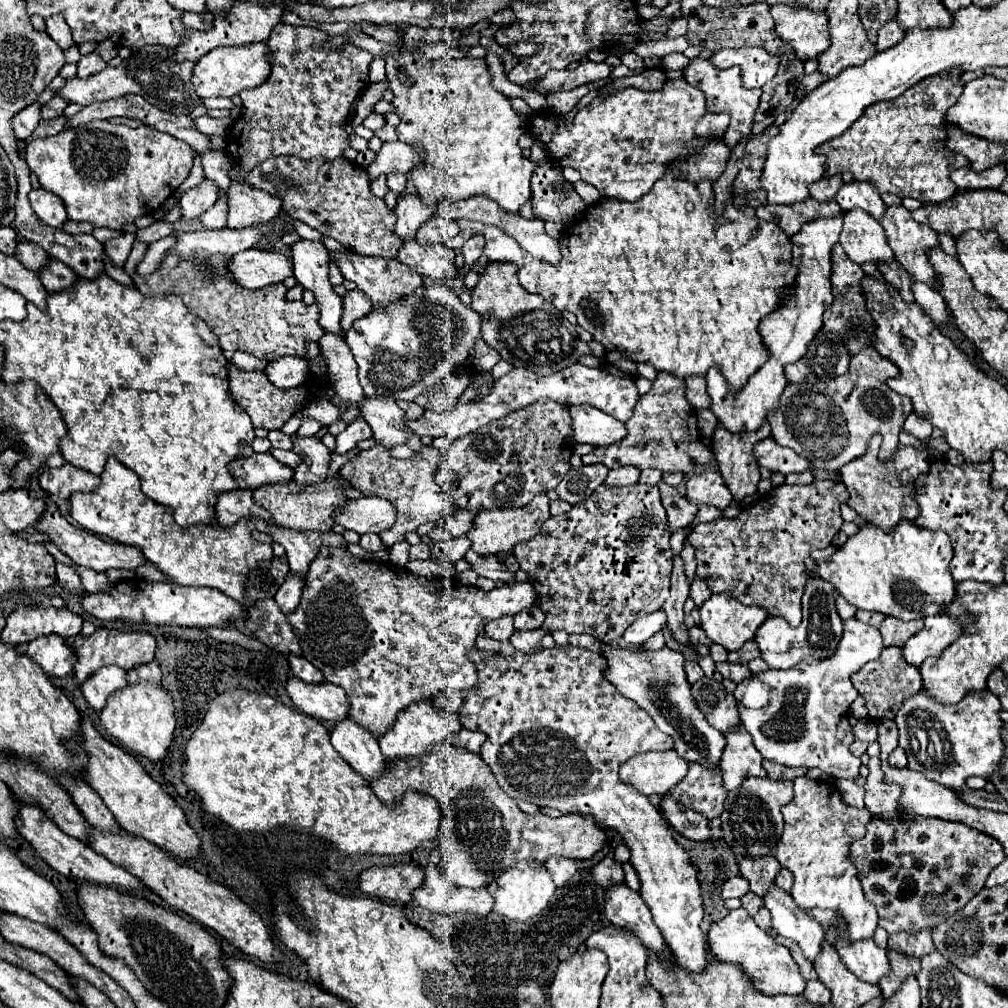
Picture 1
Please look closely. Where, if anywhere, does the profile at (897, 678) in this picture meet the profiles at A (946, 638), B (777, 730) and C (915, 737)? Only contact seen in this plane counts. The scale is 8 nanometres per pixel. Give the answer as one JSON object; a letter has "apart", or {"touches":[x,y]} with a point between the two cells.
{"A":{"touches":[907,661]},"B":{"touches":[861,668]},"C":{"touches":[905,700]}}

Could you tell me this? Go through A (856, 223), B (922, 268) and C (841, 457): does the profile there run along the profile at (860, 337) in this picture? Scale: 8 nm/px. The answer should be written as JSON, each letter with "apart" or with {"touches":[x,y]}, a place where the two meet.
{"A":{"touches":[847,255]},"B":"apart","C":{"touches":[862,349]}}

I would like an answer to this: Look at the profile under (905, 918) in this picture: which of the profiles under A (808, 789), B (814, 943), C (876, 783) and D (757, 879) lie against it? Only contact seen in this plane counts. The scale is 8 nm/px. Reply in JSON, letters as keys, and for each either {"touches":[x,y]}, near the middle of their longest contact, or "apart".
{"A":{"touches":[858,872]},"B":"apart","C":{"touches":[885,812]},"D":"apart"}

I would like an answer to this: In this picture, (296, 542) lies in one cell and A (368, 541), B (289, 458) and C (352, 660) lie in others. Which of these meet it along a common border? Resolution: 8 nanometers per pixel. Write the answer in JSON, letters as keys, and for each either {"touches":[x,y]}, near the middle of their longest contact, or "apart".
{"A":"apart","B":"apart","C":{"touches":[313,560]}}

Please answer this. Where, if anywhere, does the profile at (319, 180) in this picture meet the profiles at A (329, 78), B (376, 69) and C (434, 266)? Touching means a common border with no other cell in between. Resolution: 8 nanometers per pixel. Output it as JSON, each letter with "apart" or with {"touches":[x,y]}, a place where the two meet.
{"A":{"touches":[285,154]},"B":"apart","C":{"touches":[398,249]}}

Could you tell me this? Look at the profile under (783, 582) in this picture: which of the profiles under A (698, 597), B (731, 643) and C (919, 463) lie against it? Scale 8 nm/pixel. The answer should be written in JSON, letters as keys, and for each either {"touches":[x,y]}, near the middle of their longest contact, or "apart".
{"A":{"touches":[704,581]},"B":{"touches":[740,601]},"C":{"touches":[847,489]}}

